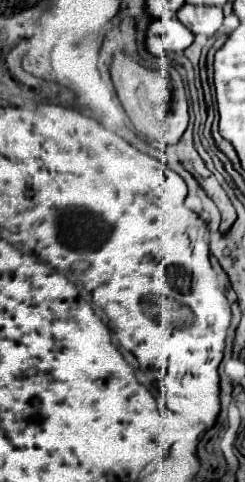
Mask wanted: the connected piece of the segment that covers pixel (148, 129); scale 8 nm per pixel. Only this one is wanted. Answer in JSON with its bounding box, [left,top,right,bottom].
[110,51,190,145]

